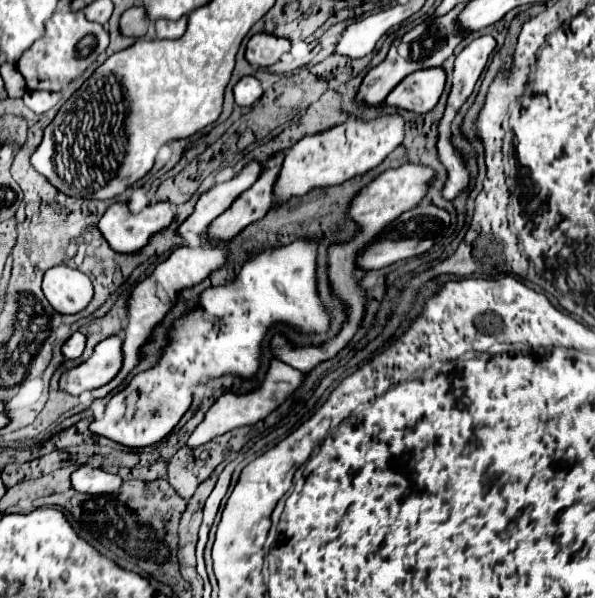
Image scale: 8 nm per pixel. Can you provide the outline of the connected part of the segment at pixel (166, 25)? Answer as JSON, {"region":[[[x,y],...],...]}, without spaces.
{"region":[[[182,17],[178,21],[158,21],[156,23],[156,37],[158,39],[180,39],[186,31],[188,17]]]}

